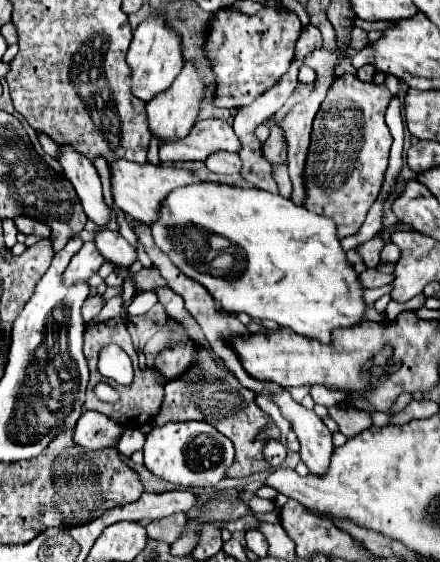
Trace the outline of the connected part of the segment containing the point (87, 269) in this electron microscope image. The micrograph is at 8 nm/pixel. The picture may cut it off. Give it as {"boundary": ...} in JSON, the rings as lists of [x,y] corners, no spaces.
{"boundary":[[[94,241],[84,243],[82,249],[78,251],[78,255],[72,257],[72,261],[70,261],[70,265],[68,265],[66,273],[64,273],[64,281],[68,285],[72,285],[76,281],[88,281],[88,277],[92,273],[96,273],[102,267],[104,261],[106,259],[104,259],[104,255],[100,255]]]}

